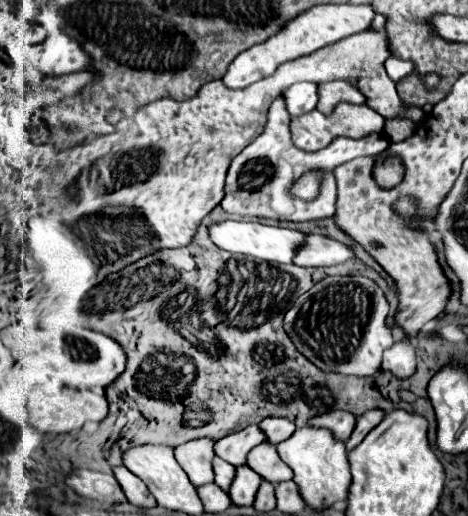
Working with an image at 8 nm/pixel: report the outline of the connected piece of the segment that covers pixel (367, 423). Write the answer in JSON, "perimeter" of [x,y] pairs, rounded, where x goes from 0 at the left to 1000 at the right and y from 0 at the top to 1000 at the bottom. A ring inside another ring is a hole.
{"perimeter":[[[786,795],[782,802],[765,806],[765,810],[761,810],[756,837],[752,837],[752,845],[739,853],[739,872],[748,876],[752,868],[761,868],[761,864],[782,849],[782,841],[786,841],[816,810],[821,810],[821,798],[812,798],[812,795]]]}

